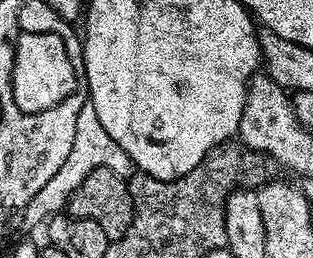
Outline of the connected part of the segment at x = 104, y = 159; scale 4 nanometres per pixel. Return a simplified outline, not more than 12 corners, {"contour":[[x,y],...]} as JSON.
{"contour":[[87,101],[60,173],[28,201],[24,219],[61,212],[82,179],[101,167],[136,171]]}

